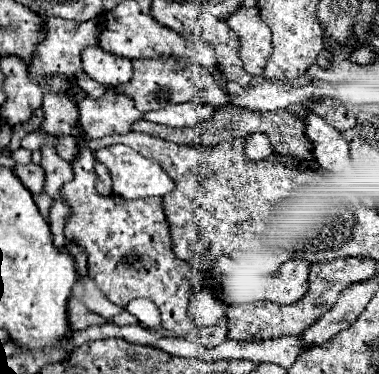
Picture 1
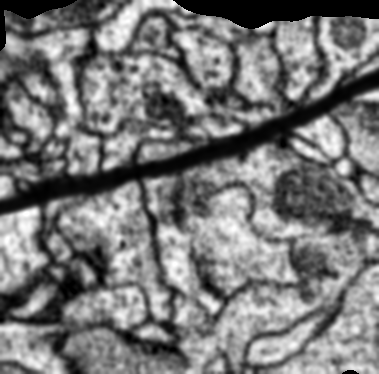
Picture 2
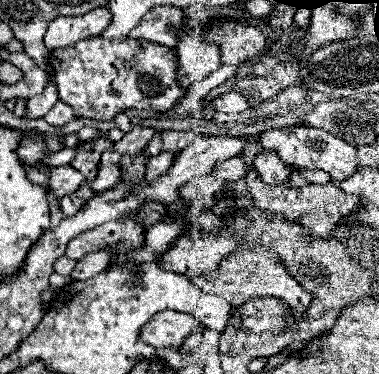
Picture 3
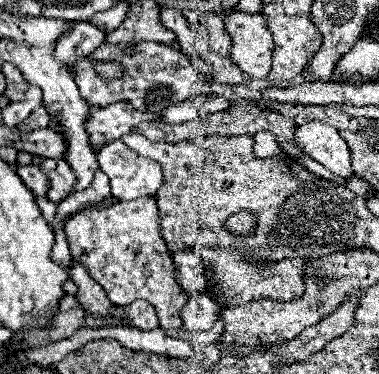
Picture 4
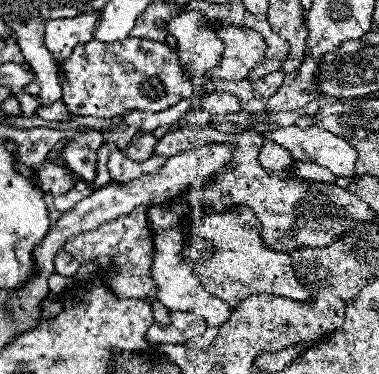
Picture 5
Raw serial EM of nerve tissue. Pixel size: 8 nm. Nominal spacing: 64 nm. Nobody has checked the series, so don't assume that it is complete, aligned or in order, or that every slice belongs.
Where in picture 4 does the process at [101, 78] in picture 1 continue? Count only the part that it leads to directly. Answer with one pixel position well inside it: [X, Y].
[112, 71]

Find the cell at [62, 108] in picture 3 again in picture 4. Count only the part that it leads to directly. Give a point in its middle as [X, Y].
[38, 120]

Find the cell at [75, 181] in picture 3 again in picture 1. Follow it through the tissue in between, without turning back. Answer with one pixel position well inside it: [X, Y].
[31, 175]

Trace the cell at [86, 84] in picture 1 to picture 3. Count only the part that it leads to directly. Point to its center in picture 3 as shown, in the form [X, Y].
[100, 78]

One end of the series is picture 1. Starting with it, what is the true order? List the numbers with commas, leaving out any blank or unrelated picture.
1, 4, 2, 5, 3

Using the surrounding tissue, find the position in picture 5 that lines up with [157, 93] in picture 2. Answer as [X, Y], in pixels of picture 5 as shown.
[151, 79]

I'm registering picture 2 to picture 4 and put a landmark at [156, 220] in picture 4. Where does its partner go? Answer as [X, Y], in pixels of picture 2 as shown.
[147, 197]

